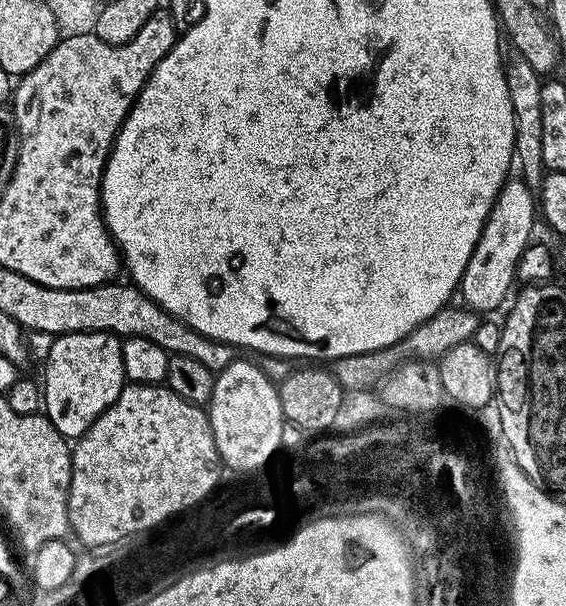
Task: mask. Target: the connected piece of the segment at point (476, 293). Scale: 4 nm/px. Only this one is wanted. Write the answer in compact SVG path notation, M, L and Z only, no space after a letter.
M515 180L505 182L490 208L458 287L459 297L464 297L461 298L463 305L469 310L496 310L504 301L504 305L509 301L513 293L512 282L517 281L516 265L522 252L533 241L532 229L536 226L536 220L538 222L538 198L533 187L531 190L526 183Z

